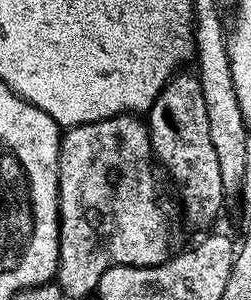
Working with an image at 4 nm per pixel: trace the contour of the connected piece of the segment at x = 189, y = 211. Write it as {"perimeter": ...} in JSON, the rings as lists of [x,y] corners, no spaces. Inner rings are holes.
{"perimeter":[[[194,71],[176,72],[161,94],[157,94],[153,106],[146,113],[145,123],[154,159],[161,165],[162,171],[164,168],[171,175],[179,191],[184,218],[195,228],[209,227],[223,206],[225,193],[217,150],[213,150],[213,141],[209,138],[209,118],[205,114],[205,98],[201,94],[198,75]]]}

